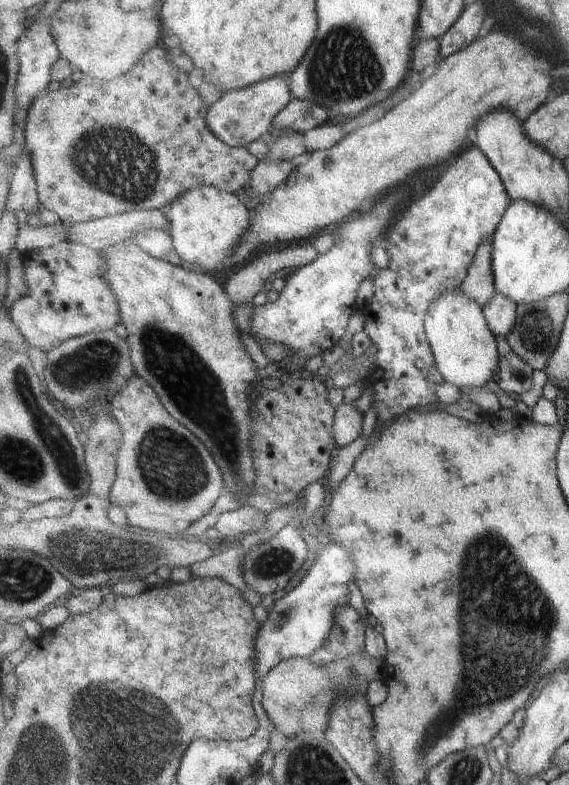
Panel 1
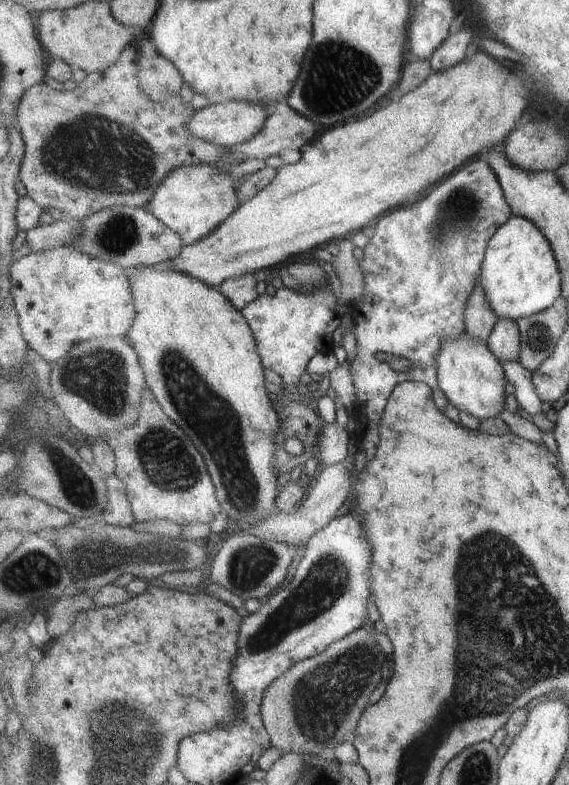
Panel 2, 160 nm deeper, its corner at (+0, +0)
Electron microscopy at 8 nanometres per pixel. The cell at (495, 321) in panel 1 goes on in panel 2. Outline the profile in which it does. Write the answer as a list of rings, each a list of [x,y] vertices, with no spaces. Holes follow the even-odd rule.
[[[498,319],[489,337],[488,345],[501,362],[519,361],[522,338],[518,322],[511,319]]]

